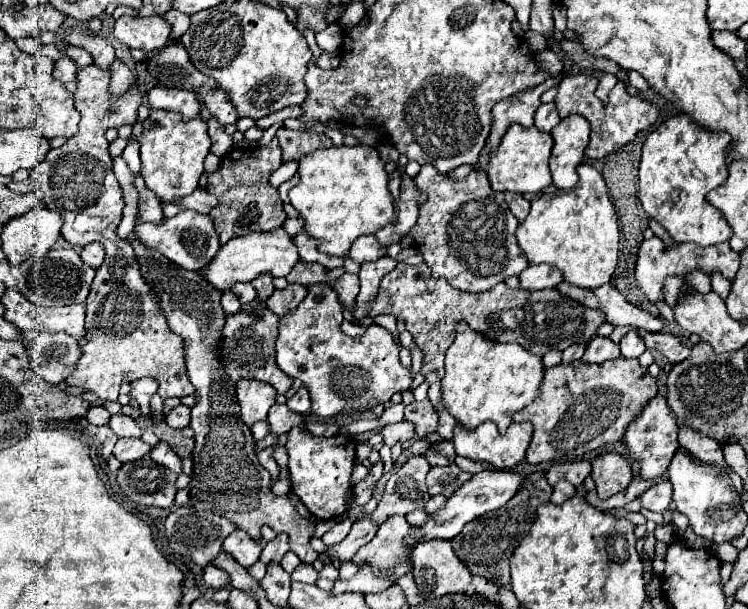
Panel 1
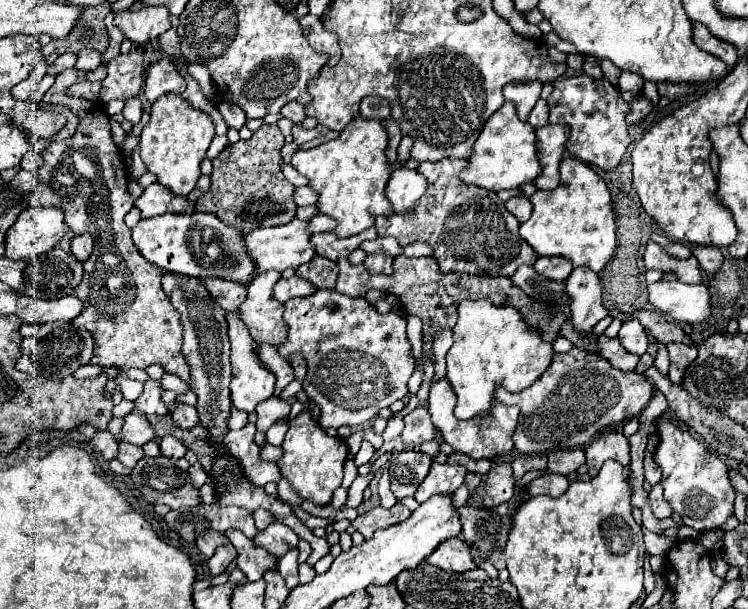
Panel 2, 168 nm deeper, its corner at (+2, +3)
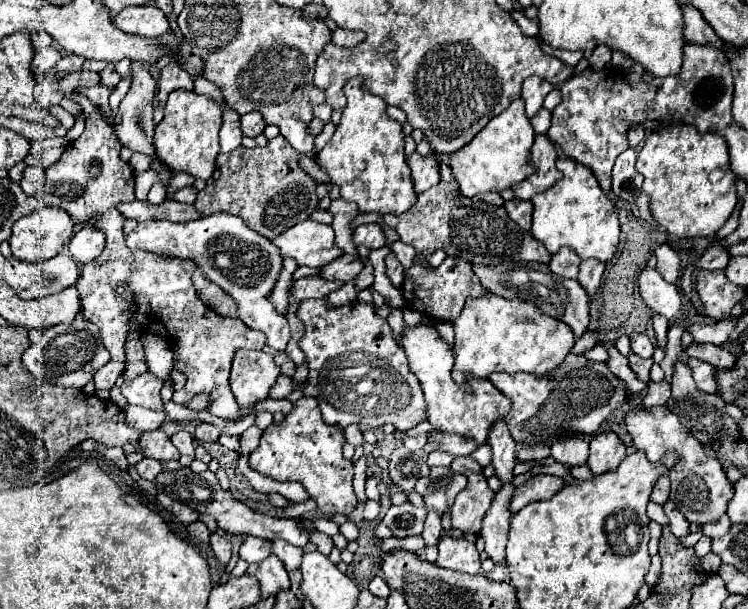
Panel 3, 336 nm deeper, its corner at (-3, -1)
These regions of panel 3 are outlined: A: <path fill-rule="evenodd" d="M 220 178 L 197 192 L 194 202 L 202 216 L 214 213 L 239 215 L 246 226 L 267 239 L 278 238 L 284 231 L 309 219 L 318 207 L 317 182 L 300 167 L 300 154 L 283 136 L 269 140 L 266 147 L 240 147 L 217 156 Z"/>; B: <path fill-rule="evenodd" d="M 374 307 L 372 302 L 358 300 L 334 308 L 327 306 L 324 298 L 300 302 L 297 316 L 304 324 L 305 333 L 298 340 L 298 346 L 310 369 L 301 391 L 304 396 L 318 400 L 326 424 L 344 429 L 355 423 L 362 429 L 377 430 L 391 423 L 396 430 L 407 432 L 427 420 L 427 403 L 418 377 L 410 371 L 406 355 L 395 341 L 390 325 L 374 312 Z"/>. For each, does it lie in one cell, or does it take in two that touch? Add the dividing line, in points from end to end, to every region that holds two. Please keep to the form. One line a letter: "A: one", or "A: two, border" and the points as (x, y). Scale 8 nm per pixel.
A: one
B: one

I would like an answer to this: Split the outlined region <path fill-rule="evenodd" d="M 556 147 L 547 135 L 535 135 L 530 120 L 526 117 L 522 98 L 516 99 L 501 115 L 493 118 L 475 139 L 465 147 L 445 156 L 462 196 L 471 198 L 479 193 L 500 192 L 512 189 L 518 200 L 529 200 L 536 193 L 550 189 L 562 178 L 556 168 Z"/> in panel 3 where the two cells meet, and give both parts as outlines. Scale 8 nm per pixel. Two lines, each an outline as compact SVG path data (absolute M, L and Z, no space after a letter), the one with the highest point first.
M522 98L516 99L501 115L490 120L473 141L445 156L445 162L458 181L461 195L471 198L479 193L500 192L529 178L535 173L534 166L529 163L534 138L534 128L526 117L524 101Z
M535 135L529 154L529 163L530 166L534 166L535 173L509 187L516 199L529 200L536 193L543 193L546 189L550 189L562 178L562 173L556 168L556 152L555 144L551 143L547 135Z

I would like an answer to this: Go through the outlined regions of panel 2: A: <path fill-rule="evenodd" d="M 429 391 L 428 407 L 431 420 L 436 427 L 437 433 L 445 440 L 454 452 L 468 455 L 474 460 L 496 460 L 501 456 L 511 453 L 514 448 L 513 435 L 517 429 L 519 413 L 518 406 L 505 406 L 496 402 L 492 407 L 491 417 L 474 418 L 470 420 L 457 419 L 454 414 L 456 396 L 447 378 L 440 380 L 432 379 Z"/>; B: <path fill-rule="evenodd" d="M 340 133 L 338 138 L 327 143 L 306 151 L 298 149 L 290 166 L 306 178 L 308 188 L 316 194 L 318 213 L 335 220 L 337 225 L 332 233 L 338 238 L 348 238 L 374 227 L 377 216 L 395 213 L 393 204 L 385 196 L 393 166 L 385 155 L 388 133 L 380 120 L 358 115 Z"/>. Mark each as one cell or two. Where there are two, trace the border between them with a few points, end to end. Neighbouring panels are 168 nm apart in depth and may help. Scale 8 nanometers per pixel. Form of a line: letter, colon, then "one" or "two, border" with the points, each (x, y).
A: one
B: one

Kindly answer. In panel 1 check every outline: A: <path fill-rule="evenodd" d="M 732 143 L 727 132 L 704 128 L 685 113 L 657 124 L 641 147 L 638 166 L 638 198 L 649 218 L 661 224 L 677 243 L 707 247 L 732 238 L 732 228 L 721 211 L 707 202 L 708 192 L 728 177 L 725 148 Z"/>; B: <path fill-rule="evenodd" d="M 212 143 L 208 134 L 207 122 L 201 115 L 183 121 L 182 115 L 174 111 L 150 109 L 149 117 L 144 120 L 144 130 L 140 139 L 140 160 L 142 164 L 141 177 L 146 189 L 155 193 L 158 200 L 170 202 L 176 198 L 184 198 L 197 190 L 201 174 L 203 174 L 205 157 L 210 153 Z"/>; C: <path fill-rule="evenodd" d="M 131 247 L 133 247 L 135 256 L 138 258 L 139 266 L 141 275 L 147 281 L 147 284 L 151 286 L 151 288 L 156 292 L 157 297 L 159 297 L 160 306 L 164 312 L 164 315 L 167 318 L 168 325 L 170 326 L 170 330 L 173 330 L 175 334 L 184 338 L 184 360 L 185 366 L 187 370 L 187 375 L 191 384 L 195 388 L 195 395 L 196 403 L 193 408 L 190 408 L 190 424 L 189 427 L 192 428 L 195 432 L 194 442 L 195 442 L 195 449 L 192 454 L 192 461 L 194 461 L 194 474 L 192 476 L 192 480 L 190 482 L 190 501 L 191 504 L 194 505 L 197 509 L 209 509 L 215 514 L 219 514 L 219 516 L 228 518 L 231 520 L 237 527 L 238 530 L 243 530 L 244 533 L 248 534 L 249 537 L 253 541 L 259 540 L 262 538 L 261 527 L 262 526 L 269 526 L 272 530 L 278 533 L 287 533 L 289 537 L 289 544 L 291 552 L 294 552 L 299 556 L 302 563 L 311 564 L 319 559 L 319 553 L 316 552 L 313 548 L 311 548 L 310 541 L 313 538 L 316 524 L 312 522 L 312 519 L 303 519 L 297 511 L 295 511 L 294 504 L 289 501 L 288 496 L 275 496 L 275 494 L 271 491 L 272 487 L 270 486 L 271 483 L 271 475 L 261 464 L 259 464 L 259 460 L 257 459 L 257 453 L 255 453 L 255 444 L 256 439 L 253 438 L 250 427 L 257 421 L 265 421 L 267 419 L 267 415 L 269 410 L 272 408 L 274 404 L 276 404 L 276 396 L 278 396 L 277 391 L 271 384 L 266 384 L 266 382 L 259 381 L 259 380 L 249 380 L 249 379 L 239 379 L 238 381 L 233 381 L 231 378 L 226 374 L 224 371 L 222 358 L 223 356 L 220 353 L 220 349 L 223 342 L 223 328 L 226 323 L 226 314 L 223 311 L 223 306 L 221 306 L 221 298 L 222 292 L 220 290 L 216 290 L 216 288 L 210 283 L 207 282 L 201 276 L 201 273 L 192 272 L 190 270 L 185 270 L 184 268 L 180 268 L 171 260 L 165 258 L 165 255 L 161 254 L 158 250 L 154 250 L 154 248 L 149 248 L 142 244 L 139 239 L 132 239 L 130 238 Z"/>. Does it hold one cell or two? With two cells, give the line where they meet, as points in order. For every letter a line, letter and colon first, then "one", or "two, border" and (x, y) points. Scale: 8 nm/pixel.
A: one
B: one
C: two, border (236, 381), (235, 397), (238, 402), (239, 416), (250, 426)

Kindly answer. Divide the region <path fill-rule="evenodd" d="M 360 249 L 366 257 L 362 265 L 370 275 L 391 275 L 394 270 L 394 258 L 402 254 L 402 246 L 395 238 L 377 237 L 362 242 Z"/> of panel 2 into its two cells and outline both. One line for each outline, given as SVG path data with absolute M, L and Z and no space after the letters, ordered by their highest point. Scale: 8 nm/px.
M381 236L362 242L360 249L365 251L365 254L385 254L393 258L402 254L402 246L395 238Z
M366 254L362 265L370 275L391 275L394 270L394 258L385 254Z

